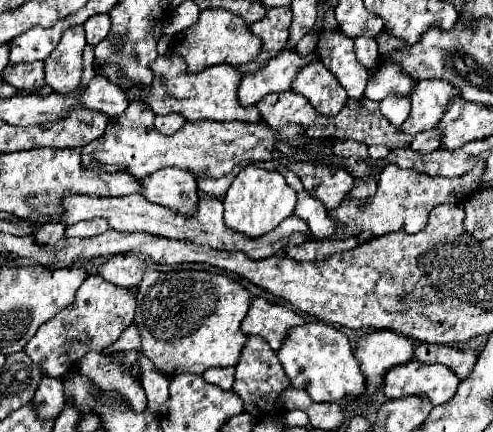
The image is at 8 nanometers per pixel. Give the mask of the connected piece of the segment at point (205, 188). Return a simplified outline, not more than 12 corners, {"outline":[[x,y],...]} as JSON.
{"outline":[[240,169],[220,179],[200,177],[198,189],[206,195],[224,197]]}

